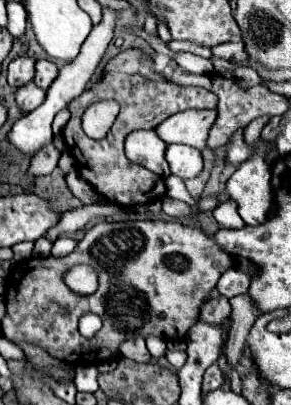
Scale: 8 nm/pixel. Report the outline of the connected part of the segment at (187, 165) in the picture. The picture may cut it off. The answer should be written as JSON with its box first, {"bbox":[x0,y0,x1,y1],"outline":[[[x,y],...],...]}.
{"bbox":[167,145,203,181],"outline":[[[169,145],[167,147],[167,163],[173,175],[181,177],[183,181],[197,177],[203,169],[201,151],[187,145]]]}

